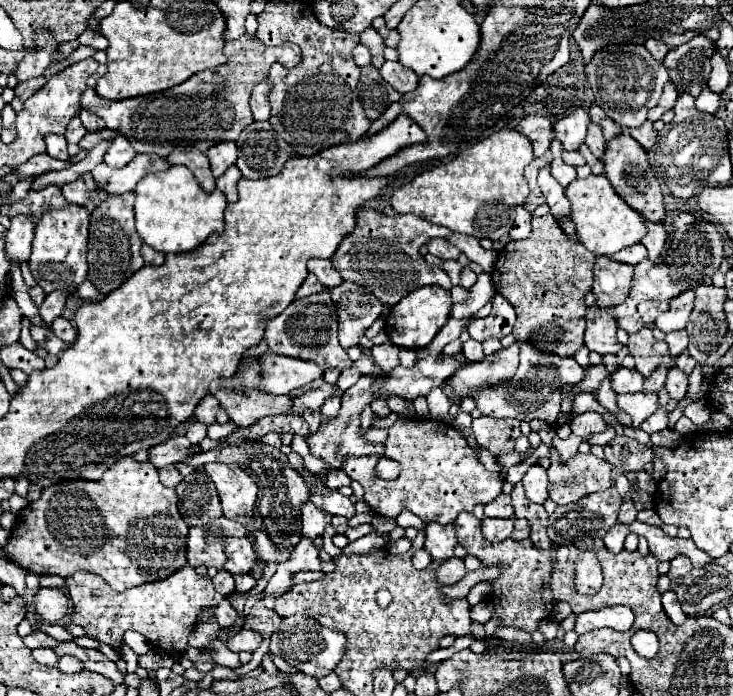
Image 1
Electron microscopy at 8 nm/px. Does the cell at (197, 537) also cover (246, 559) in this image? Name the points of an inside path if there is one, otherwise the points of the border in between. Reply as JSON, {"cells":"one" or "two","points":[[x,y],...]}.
{"cells":"two","points":[[222,569],[223,563],[226,563],[227,560],[225,553],[223,553],[224,540],[229,537],[247,537]]}

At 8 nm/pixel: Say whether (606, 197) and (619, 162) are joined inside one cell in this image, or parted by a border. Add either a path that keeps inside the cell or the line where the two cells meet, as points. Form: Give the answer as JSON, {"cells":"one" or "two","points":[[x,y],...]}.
{"cells":"two","points":[[604,174],[610,181],[610,184],[612,184],[616,194],[631,209],[636,210],[645,221]]}

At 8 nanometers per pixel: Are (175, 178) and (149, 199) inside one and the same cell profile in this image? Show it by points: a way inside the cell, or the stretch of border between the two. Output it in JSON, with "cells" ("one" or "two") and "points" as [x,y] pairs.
{"cells":"one","points":[[165,189]]}

